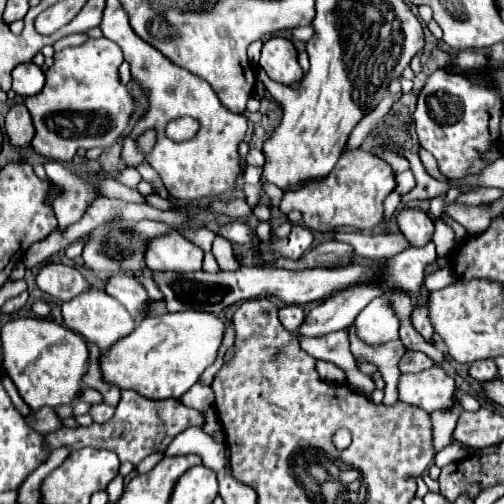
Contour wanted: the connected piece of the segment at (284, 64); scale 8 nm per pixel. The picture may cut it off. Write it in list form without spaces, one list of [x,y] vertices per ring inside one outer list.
[[[271,37],[263,45],[259,65],[265,69],[269,79],[281,85],[291,85],[301,79],[301,65],[297,63],[297,51],[293,43],[283,37]]]

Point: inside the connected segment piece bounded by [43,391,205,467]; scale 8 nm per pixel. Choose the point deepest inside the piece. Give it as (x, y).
(145, 426)

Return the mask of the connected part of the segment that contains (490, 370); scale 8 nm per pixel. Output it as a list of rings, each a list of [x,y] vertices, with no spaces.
[[[481,359],[481,361],[469,363],[469,375],[471,375],[473,379],[477,379],[479,383],[495,379],[495,377],[497,377],[497,369],[495,369],[493,359]]]

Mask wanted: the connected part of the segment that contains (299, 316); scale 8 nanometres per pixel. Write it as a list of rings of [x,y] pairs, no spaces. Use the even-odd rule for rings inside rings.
[[[287,305],[283,309],[279,309],[279,321],[283,323],[283,327],[287,331],[295,331],[299,329],[303,321],[305,320],[306,314],[301,305]]]

